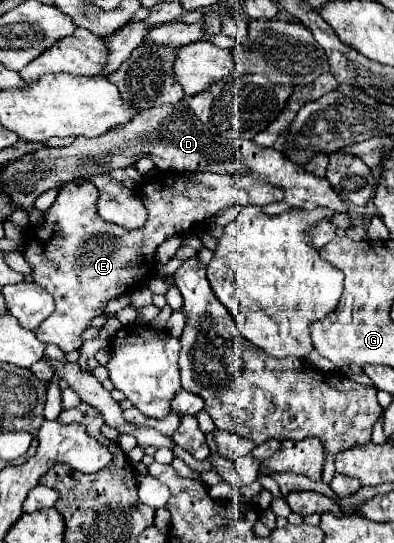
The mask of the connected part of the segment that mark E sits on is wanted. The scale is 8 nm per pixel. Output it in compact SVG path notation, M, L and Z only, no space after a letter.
M164 172L164 174L158 174L158 180L140 186L138 194L140 194L144 208L148 210L148 220L142 228L128 230L128 228L100 220L100 216L96 214L96 190L92 192L86 186L90 188L92 184L90 182L80 182L80 184L72 182L72 184L66 184L64 188L60 188L56 202L46 212L42 224L38 228L28 226L26 236L24 236L24 242L26 242L24 258L32 266L34 282L40 284L42 288L46 288L56 300L54 312L50 314L50 318L46 318L40 324L40 328L36 330L36 338L40 338L40 342L44 342L44 344L56 344L62 352L72 352L72 350L80 348L82 332L96 316L100 316L104 312L106 302L110 302L112 298L130 294L144 278L150 278L154 274L154 270L150 270L150 268L156 266L154 264L156 248L168 236L190 232L196 224L202 224L204 220L208 220L210 216L214 216L216 212L220 212L232 204L264 206L264 204L284 200L282 188L260 182L256 178L248 178L248 176L212 174L212 172L178 172L176 178L172 180L172 172Z

